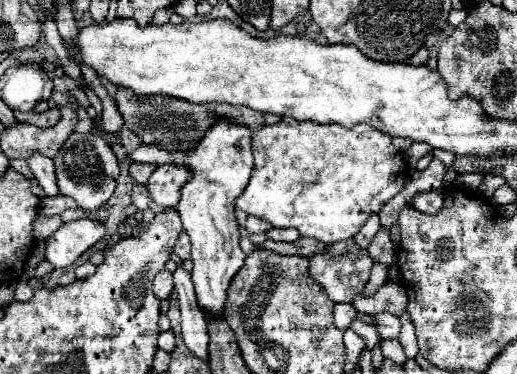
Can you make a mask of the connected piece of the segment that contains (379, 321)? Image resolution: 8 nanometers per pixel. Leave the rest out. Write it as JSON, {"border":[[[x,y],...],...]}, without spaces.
{"border":[[[388,312],[376,314],[374,316],[374,324],[378,328],[380,338],[398,338],[398,334],[400,334],[400,320],[398,320],[398,316],[392,316]]]}

